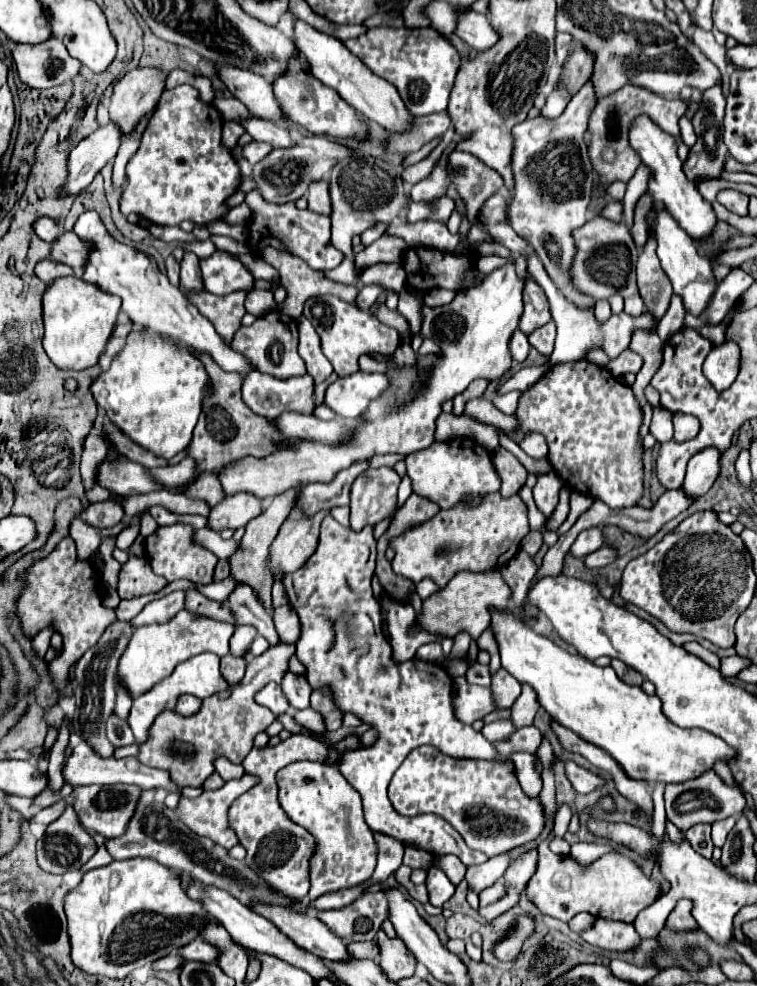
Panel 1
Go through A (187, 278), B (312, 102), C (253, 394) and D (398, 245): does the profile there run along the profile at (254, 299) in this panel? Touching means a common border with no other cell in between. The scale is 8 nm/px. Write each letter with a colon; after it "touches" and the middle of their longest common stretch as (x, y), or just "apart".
A: apart
B: apart
C: apart
D: apart

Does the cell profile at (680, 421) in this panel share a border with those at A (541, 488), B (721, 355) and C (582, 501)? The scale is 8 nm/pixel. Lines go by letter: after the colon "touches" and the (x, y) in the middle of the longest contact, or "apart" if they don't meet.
A: apart
B: apart
C: apart

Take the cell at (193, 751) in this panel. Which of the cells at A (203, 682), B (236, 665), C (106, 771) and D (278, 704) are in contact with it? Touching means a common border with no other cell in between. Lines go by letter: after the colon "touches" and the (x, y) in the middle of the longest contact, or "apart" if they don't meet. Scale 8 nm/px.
A: touches (152, 722)
B: touches (242, 676)
C: touches (157, 768)
D: touches (262, 704)

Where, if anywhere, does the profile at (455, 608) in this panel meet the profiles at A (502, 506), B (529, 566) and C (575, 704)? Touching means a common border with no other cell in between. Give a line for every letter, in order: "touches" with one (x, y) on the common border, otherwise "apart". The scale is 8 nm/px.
A: touches (470, 571)
B: touches (507, 586)
C: touches (489, 613)

